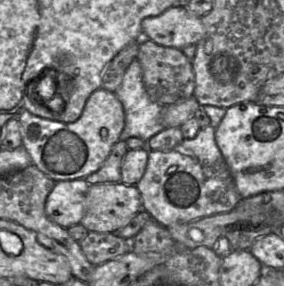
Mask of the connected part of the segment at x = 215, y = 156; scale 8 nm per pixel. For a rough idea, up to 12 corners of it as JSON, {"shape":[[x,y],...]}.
{"shape":[[200,128],[149,150],[135,186],[164,227],[228,212],[242,199]]}

